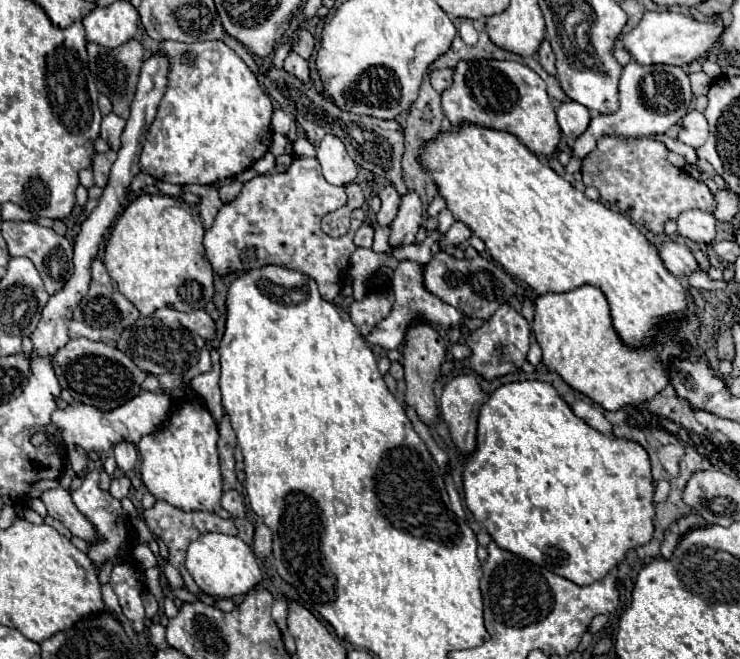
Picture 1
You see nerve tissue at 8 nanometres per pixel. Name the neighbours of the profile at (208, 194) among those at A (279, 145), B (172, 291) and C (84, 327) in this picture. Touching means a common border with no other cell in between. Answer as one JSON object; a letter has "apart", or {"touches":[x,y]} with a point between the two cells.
{"A":"apart","B":{"touches":[200,217]},"C":"apart"}

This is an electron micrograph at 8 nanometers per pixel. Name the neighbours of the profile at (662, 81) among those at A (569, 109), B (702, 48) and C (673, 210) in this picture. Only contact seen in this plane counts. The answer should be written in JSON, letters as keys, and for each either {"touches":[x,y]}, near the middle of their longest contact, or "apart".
{"A":{"touches":[584,130]},"B":{"touches":[657,63]},"C":{"touches":[616,135]}}

